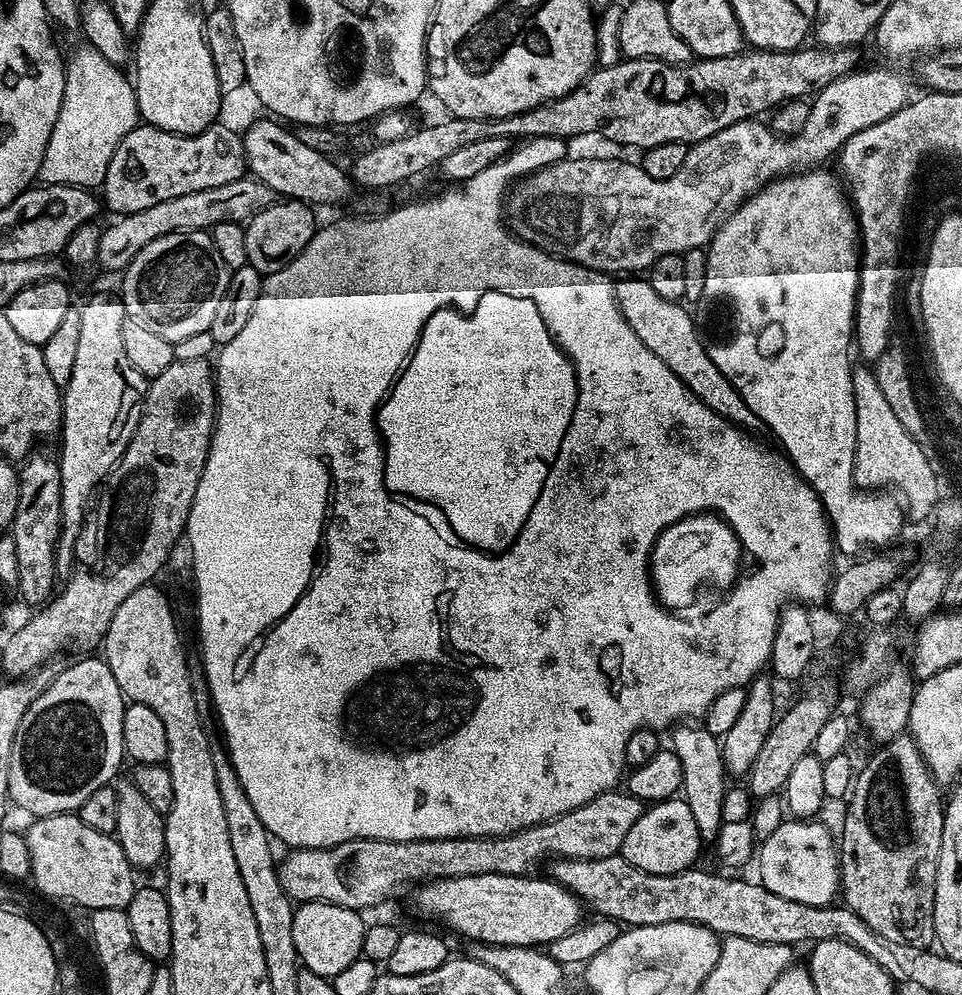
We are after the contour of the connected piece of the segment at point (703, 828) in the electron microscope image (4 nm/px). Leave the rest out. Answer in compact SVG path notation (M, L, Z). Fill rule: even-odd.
M700 722L677 723L671 732L670 750L678 758L678 762L682 762L682 798L690 806L690 814L694 814L701 841L715 841L718 830L724 823L722 802L726 791L726 769L721 741L714 734L710 734L708 727Z

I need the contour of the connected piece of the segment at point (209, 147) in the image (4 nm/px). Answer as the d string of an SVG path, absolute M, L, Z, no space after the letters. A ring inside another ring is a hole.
M141 123L114 150L102 185L102 200L116 211L127 214L147 210L166 198L194 194L194 190L210 190L241 179L246 172L244 141L241 133L215 123L204 132L183 136L167 132L152 124Z

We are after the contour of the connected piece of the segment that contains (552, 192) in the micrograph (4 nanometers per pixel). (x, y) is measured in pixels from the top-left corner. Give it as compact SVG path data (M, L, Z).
M890 66L863 68L857 68L850 74L844 75L840 79L835 79L829 86L818 92L809 105L806 122L803 123L801 128L797 129L795 135L789 138L778 138L777 133L767 123L764 123L765 125L759 124L761 121L756 118L743 120L734 126L726 126L726 130L718 130L710 138L700 140L697 144L691 145L686 154L686 162L682 162L682 170L678 170L678 174L674 174L672 178L662 178L661 180L650 178L650 174L646 174L639 163L627 164L624 160L571 160L571 158L565 158L556 164L539 168L531 176L523 177L511 189L510 195L507 197L506 223L508 231L513 232L518 239L525 240L527 244L532 244L535 248L542 249L543 252L550 252L554 256L571 260L573 264L580 264L584 268L592 268L595 272L603 272L605 274L613 274L612 272L620 272L616 274L640 274L651 268L654 261L666 254L683 254L689 252L691 248L704 248L708 241L712 239L716 229L720 227L721 220L729 212L733 212L740 207L749 196L755 196L763 185L771 184L773 180L785 175L810 170L821 165L818 163L828 159L831 155L833 157L836 153L839 153L845 142L858 133L859 130L864 130L867 126L876 125L878 122L894 115L898 110L904 108L908 101L913 99L913 96L917 93L918 88L914 80L914 85L912 85L911 78L896 68Z

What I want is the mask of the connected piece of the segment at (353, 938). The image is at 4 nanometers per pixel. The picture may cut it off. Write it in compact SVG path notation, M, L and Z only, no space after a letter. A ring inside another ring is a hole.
M321 900L301 903L294 914L294 950L300 956L300 964L314 974L331 978L346 970L350 962L361 959L366 920L360 916L363 915L355 908Z

